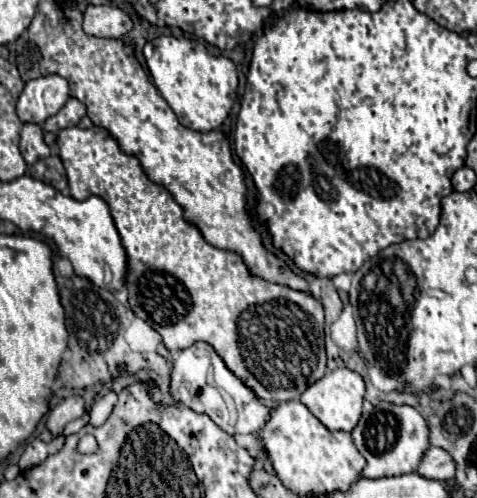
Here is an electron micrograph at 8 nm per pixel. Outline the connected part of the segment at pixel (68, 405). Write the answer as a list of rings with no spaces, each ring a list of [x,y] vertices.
[[[69,396],[65,398],[61,404],[57,404],[55,408],[51,408],[49,416],[47,416],[47,430],[53,434],[53,436],[59,436],[65,428],[67,422],[79,418],[81,414],[85,412],[85,402],[81,396]]]

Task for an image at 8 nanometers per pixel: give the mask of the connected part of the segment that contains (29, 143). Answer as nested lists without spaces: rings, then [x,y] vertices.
[[[27,122],[21,130],[21,154],[27,164],[33,164],[51,154],[51,148],[43,140],[43,130],[39,124]]]

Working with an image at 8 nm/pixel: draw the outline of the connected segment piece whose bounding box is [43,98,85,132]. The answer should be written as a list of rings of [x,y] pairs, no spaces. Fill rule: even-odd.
[[[69,98],[69,100],[65,102],[65,106],[63,106],[55,116],[49,116],[49,118],[43,122],[43,130],[45,130],[45,132],[59,132],[59,130],[63,130],[63,128],[77,126],[83,116],[85,116],[85,104],[79,102],[77,98]]]

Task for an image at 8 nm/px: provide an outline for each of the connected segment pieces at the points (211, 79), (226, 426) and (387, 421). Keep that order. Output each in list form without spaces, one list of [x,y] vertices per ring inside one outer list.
[[[173,36],[149,40],[143,48],[143,56],[155,86],[183,126],[209,132],[223,124],[237,100],[237,68],[229,58],[209,54],[205,44],[197,40],[177,40]]]
[[[195,342],[175,354],[171,392],[175,392],[179,402],[187,408],[207,414],[227,434],[257,434],[271,416],[271,408],[225,366],[221,356],[207,342]]]
[[[379,402],[369,412],[363,412],[357,426],[351,430],[353,442],[361,456],[367,460],[367,468],[363,470],[365,478],[383,478],[383,476],[401,476],[415,472],[429,444],[429,428],[423,416],[407,404],[389,404]]]

